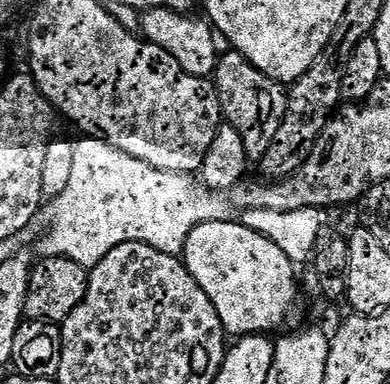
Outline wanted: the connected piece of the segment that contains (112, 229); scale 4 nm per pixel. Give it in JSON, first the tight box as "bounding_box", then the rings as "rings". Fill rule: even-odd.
{"bounding_box":[32,137,238,269],"rings":[[[79,137],[73,143],[56,143],[52,147],[52,163],[56,166],[56,187],[60,192],[56,195],[56,208],[52,211],[52,220],[48,223],[44,235],[40,235],[32,243],[32,251],[40,259],[49,259],[63,255],[65,259],[74,261],[88,269],[93,266],[95,260],[100,259],[110,249],[114,249],[123,243],[145,243],[154,249],[158,249],[167,255],[183,256],[184,246],[190,237],[190,233],[198,225],[203,223],[213,223],[214,221],[233,222],[237,218],[238,212],[223,194],[210,191],[203,183],[199,182],[197,176],[192,173],[182,171],[167,171],[166,169],[154,169],[154,165],[146,165],[146,161],[138,161],[138,157],[130,157],[130,153],[122,153],[120,149],[114,149],[112,145],[101,139],[91,137]]]}

